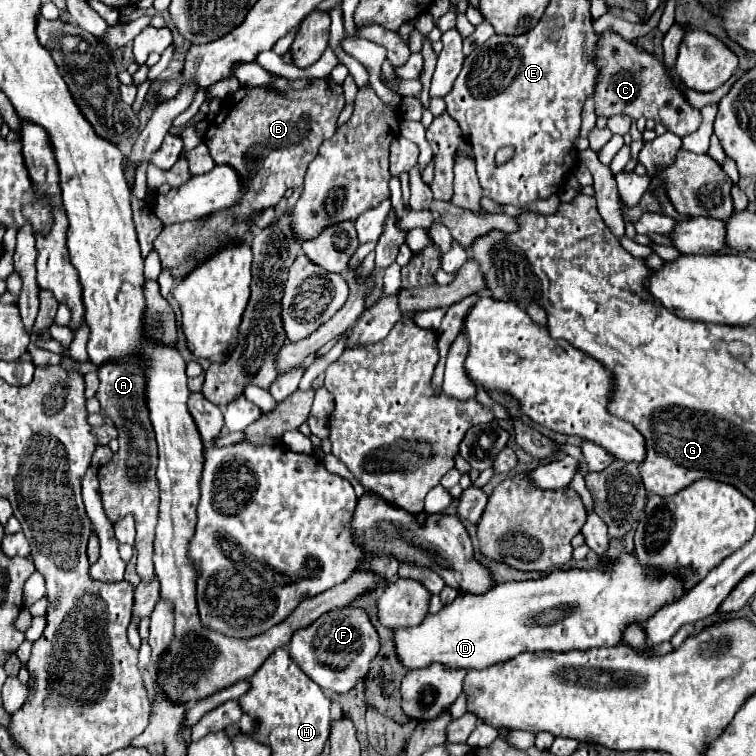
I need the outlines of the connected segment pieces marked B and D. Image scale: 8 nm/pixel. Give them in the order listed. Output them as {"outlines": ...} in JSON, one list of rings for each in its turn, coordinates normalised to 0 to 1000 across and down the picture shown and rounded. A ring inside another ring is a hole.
{"outlines":[[[[362,102],[362,107],[376,120],[373,126],[344,115],[317,115],[294,134],[291,149],[270,176],[270,189],[283,216],[304,218],[317,231],[320,261],[312,271],[283,279],[275,287],[230,295],[214,303],[201,329],[209,335],[214,356],[222,356],[230,372],[243,369],[291,329],[323,319],[333,300],[333,284],[365,274],[378,250],[397,247],[421,194],[444,176],[444,157],[455,144],[452,112],[431,102],[418,104],[399,120],[389,120],[381,115],[381,104]]],[[[825,731],[820,734],[817,742],[812,742],[810,747],[804,750],[783,750],[783,753],[754,753],[754,755],[730,755],[728,761],[717,763],[717,766],[706,766],[706,769],[688,769],[688,771],[661,771],[656,776],[651,776],[646,784],[640,787],[606,787],[598,798],[587,800],[579,811],[566,811],[561,816],[561,821],[553,827],[553,829],[545,829],[545,832],[521,832],[521,856],[524,856],[524,866],[526,866],[526,874],[537,882],[537,885],[561,885],[561,882],[569,882],[571,877],[585,877],[590,882],[598,882],[598,885],[643,885],[653,877],[664,877],[664,874],[672,874],[693,861],[738,861],[738,864],[746,864],[746,861],[757,861],[757,858],[786,858],[786,856],[812,856],[820,851],[823,845],[823,835],[831,824],[836,821],[854,821],[860,813],[865,813],[873,803],[894,795],[897,790],[902,787],[902,779],[899,779],[899,769],[894,769],[894,763],[873,763],[873,758],[860,758],[854,763],[852,753],[847,753],[841,747],[841,734],[836,731]]]]}

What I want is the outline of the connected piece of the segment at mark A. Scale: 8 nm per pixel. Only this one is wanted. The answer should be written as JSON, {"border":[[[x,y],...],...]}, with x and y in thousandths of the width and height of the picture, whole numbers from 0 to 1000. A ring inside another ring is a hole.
{"border":[[[183,480],[164,483],[135,483],[130,488],[132,512],[130,530],[138,546],[151,557],[159,578],[159,594],[148,602],[143,612],[130,620],[135,673],[146,692],[156,692],[167,681],[175,681],[180,689],[180,729],[183,729],[183,761],[196,769],[204,763],[201,747],[201,705],[206,700],[210,671],[210,643],[206,634],[209,593],[201,560],[196,557],[196,541],[190,536],[190,485]]]}

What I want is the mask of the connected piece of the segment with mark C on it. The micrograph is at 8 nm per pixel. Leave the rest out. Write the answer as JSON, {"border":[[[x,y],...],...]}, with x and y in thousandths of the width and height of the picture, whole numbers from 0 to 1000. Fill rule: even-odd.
{"border":[[[799,44],[796,52],[791,54],[788,86],[794,86],[794,107],[786,123],[791,152],[810,155],[825,149],[836,157],[844,155],[865,157],[868,163],[876,163],[884,173],[894,176],[897,181],[913,179],[926,168],[929,163],[926,147],[907,136],[899,118],[892,112],[892,104],[886,102],[884,91],[865,73],[847,67],[841,60],[831,57],[828,52],[812,44]]]}

